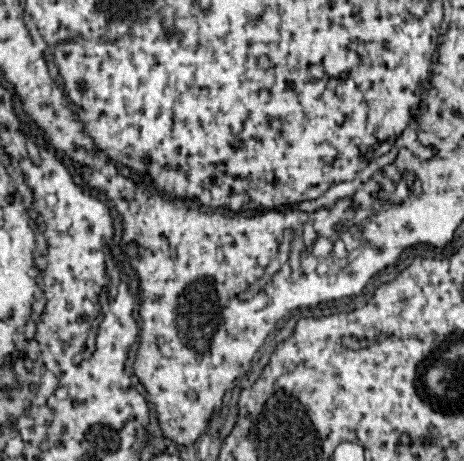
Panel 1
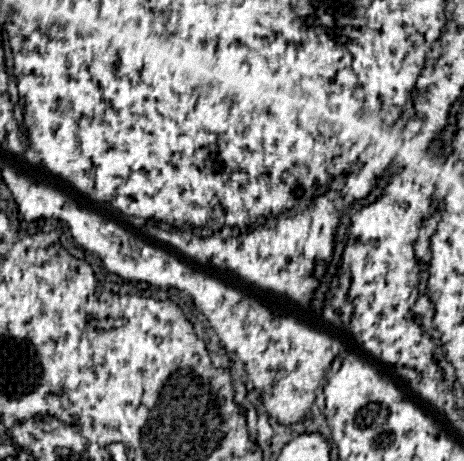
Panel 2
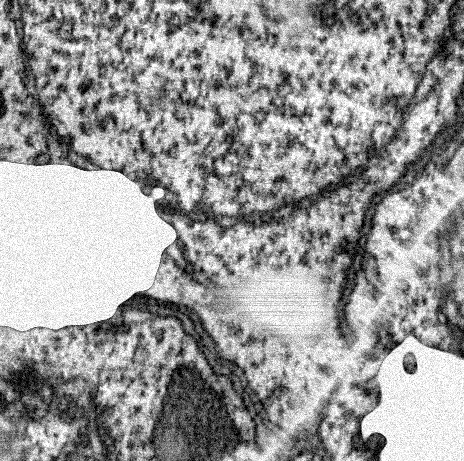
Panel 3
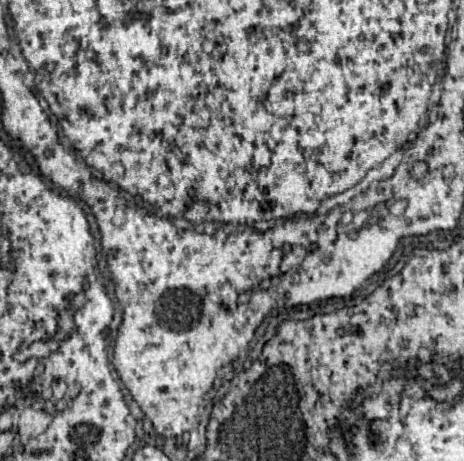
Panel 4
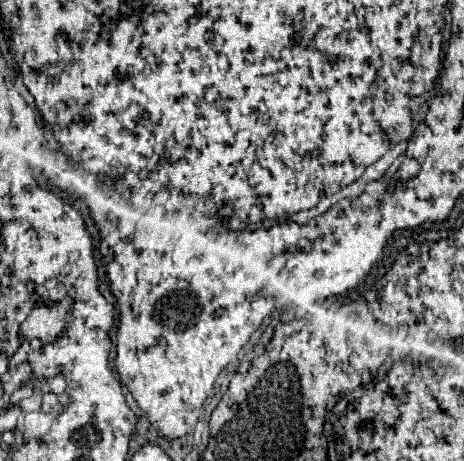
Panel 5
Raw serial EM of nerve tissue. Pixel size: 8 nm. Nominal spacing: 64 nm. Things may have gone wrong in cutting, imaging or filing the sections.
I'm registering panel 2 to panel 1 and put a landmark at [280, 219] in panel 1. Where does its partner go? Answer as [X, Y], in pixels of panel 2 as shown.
[166, 232]

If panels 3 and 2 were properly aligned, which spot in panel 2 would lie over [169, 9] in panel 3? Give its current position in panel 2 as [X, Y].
[161, 34]

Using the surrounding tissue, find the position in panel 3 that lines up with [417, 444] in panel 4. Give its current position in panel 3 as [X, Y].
[49, 440]

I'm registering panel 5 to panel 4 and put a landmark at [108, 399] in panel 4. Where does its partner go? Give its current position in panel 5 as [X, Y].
[113, 401]

